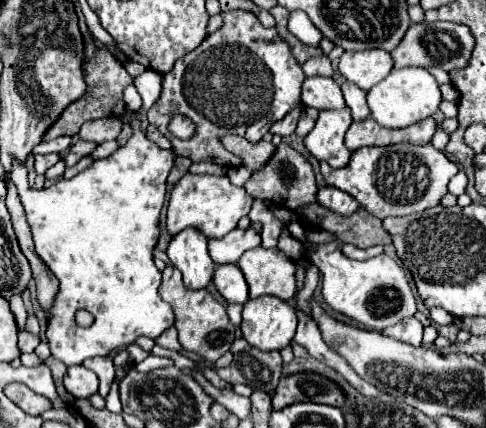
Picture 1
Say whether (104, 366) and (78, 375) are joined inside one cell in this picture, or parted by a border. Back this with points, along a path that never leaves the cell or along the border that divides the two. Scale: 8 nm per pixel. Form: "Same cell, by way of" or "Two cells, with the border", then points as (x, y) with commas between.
Two cells, with the border (83, 365), (86, 368), (92, 370), (92, 372), (95, 372), (96, 376), (98, 376), (98, 393)

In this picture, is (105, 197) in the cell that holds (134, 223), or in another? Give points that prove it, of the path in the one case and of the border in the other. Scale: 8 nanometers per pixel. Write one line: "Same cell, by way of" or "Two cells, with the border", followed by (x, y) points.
Same cell, by way of (120, 211)

